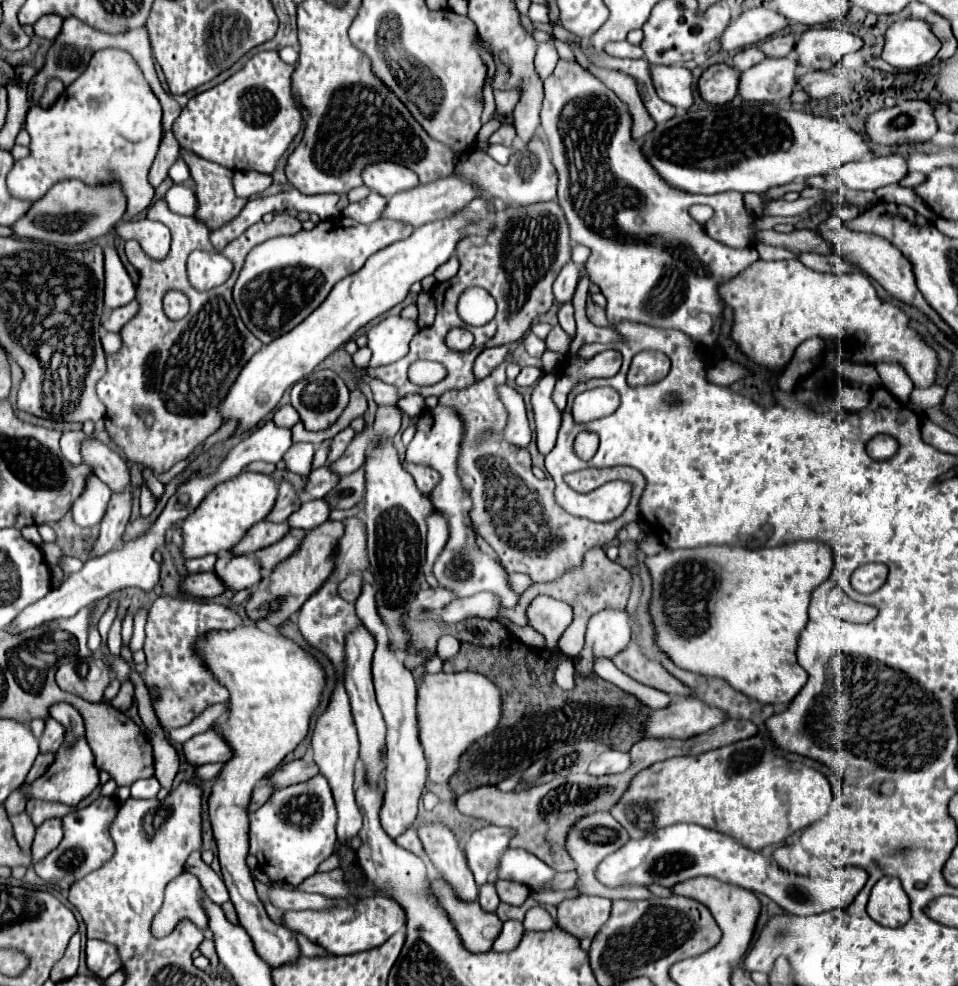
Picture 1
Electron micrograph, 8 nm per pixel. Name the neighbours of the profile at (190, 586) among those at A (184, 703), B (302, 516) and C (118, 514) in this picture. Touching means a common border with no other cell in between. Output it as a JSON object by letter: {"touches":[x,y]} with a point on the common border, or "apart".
{"A":{"touches":[199,598]},"B":"apart","C":"apart"}

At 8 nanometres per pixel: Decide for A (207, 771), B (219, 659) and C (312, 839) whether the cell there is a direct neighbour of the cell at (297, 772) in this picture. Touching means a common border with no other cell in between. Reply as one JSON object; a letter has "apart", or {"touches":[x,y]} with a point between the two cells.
{"A":"apart","B":{"touches":[273,770]},"C":{"touches":[297,783]}}

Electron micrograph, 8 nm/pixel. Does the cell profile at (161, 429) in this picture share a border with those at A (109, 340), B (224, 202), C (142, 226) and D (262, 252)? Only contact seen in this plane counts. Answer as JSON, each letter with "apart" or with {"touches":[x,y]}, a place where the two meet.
{"A":{"touches":[119,346]},"B":{"touches":[202,223]},"C":{"touches":[143,249]},"D":{"touches":[239,274]}}

